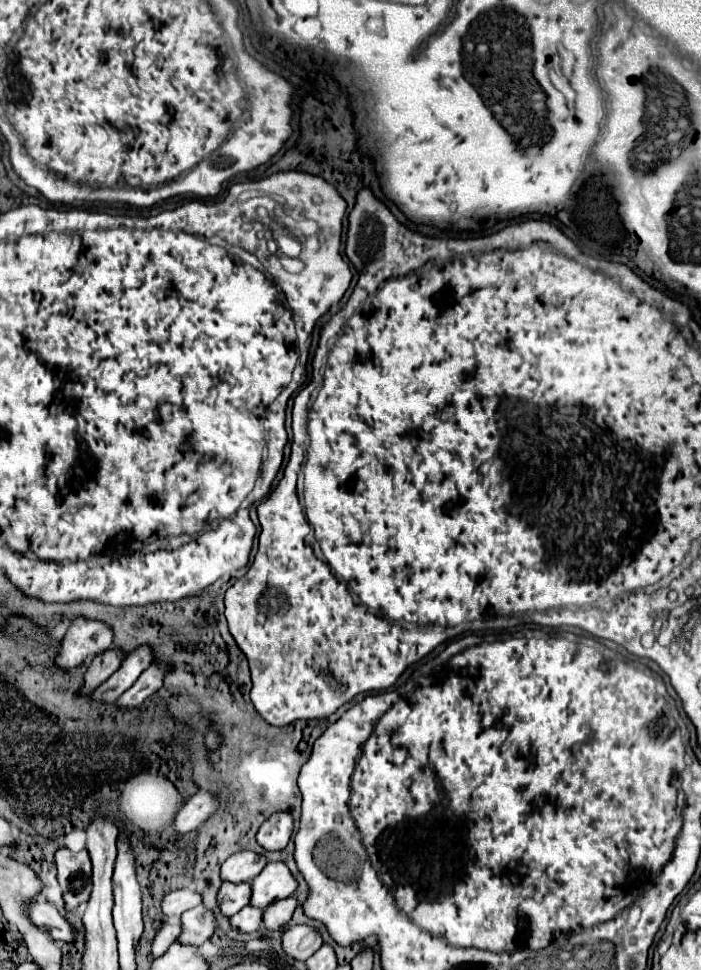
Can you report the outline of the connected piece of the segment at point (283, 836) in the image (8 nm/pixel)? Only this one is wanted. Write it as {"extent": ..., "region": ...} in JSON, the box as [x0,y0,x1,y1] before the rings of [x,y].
{"extent":[257,811,293,851],"region":[[[277,811],[259,827],[257,841],[269,851],[277,851],[287,845],[291,833],[293,833],[293,817],[287,811],[285,813]]]}

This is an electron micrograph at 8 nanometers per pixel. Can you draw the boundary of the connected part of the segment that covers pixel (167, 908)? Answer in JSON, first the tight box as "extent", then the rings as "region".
{"extent":[163,887,201,917],"region":[[[191,887],[167,893],[163,897],[163,913],[167,917],[181,917],[185,911],[197,905],[201,905],[201,895],[197,895],[197,891],[193,891]]]}

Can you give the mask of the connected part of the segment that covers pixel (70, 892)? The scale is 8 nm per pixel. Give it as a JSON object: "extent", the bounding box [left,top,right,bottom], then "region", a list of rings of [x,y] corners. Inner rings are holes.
{"extent":[55,847,91,909],"region":[[[61,847],[55,853],[55,865],[65,903],[71,909],[85,903],[91,893],[91,859],[87,849],[81,849],[73,855],[73,851]]]}

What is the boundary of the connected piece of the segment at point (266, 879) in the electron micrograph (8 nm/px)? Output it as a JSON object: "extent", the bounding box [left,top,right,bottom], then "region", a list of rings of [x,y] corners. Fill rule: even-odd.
{"extent":[251,861,297,909],"region":[[[275,861],[275,863],[269,863],[251,881],[251,887],[253,887],[251,905],[265,909],[279,899],[291,897],[297,889],[297,879],[283,861]]]}

